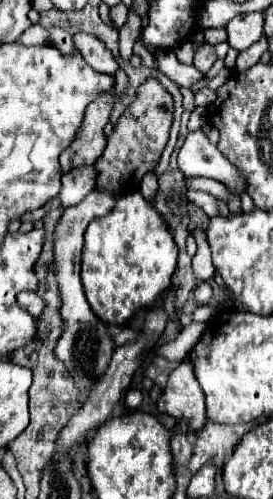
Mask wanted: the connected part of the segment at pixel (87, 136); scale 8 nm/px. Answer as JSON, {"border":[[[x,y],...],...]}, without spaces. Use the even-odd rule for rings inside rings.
{"border":[[[110,94],[108,98],[98,98],[96,102],[92,102],[86,110],[86,118],[84,124],[78,132],[78,138],[74,140],[74,144],[64,150],[60,154],[60,166],[62,166],[62,176],[66,172],[70,172],[72,168],[80,168],[80,166],[92,166],[98,162],[98,158],[102,156],[104,148],[106,148],[106,134],[104,134],[104,126],[110,118],[110,108],[112,108],[114,96]]]}

